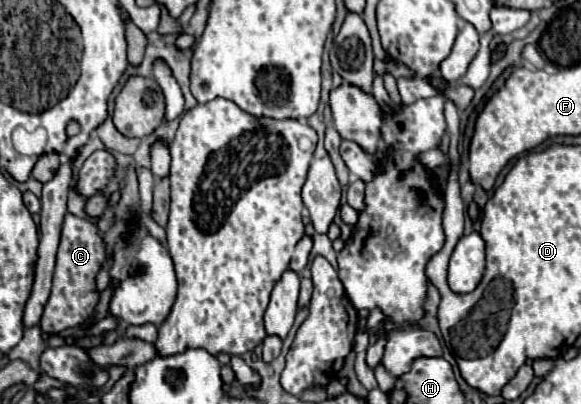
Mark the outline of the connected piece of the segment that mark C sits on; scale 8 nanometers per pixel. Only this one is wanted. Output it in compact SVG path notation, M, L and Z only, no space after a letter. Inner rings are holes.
M67 214L61 226L61 244L57 252L51 296L45 304L45 310L39 322L43 332L57 334L67 328L79 326L89 316L93 316L95 304L99 300L99 294L95 292L95 276L103 262L105 262L105 246L101 236L97 234L97 226L87 218Z

